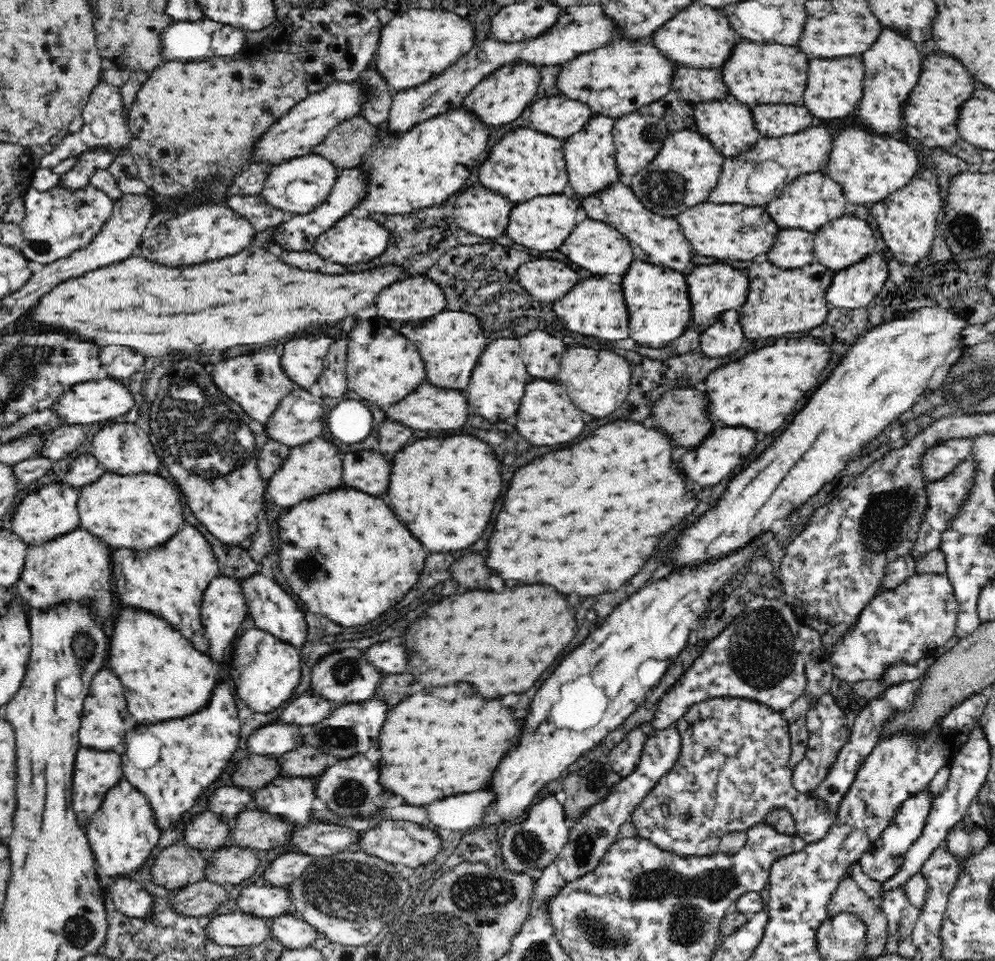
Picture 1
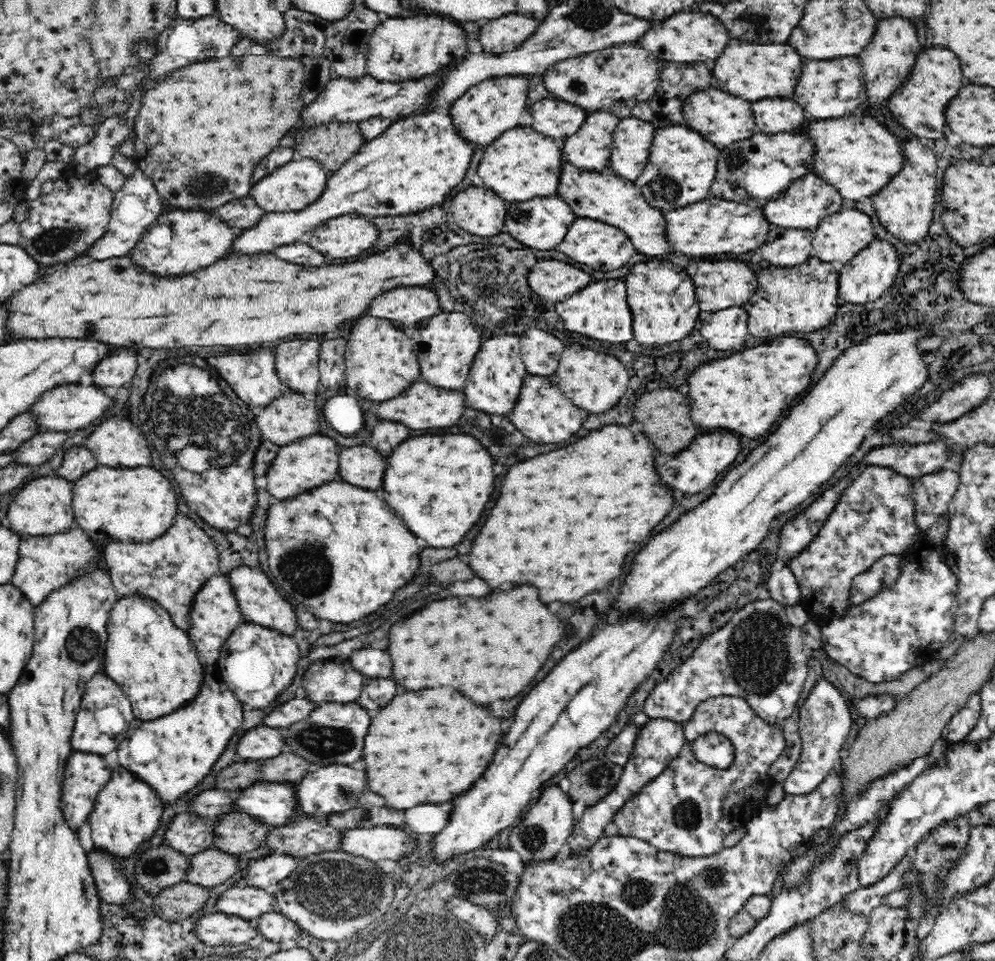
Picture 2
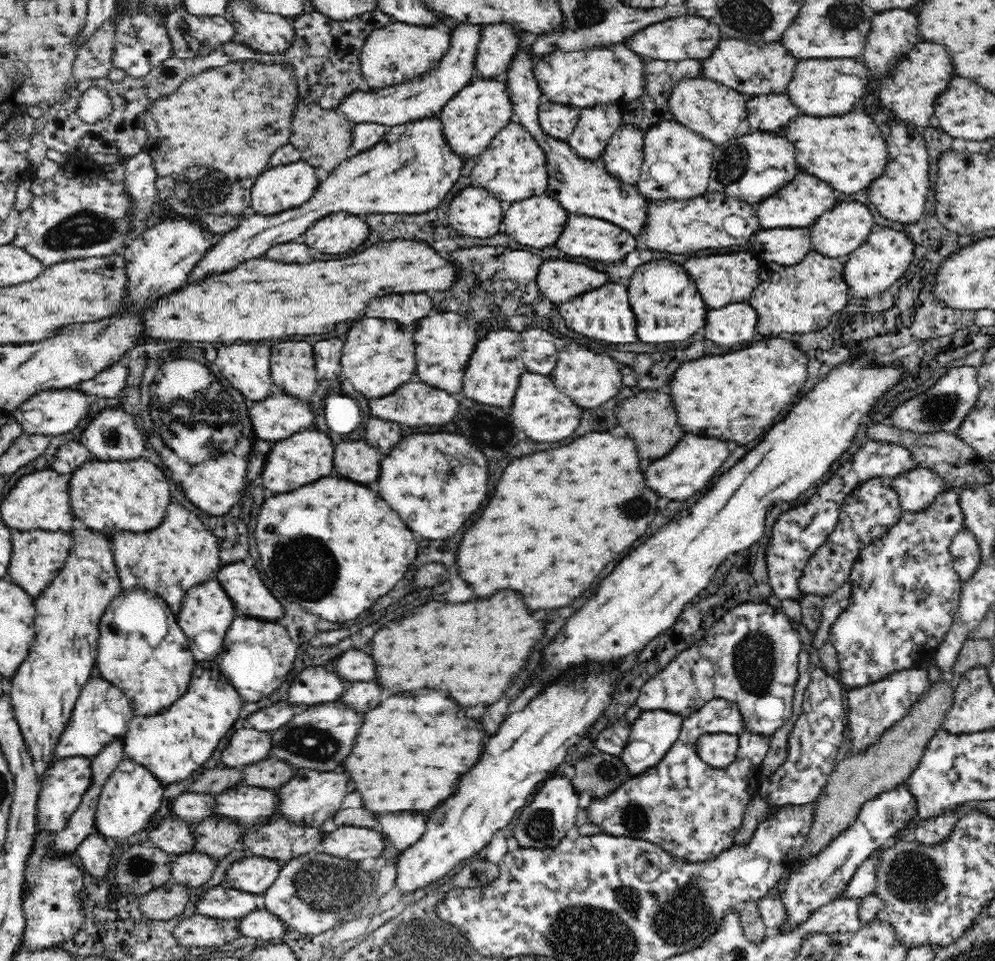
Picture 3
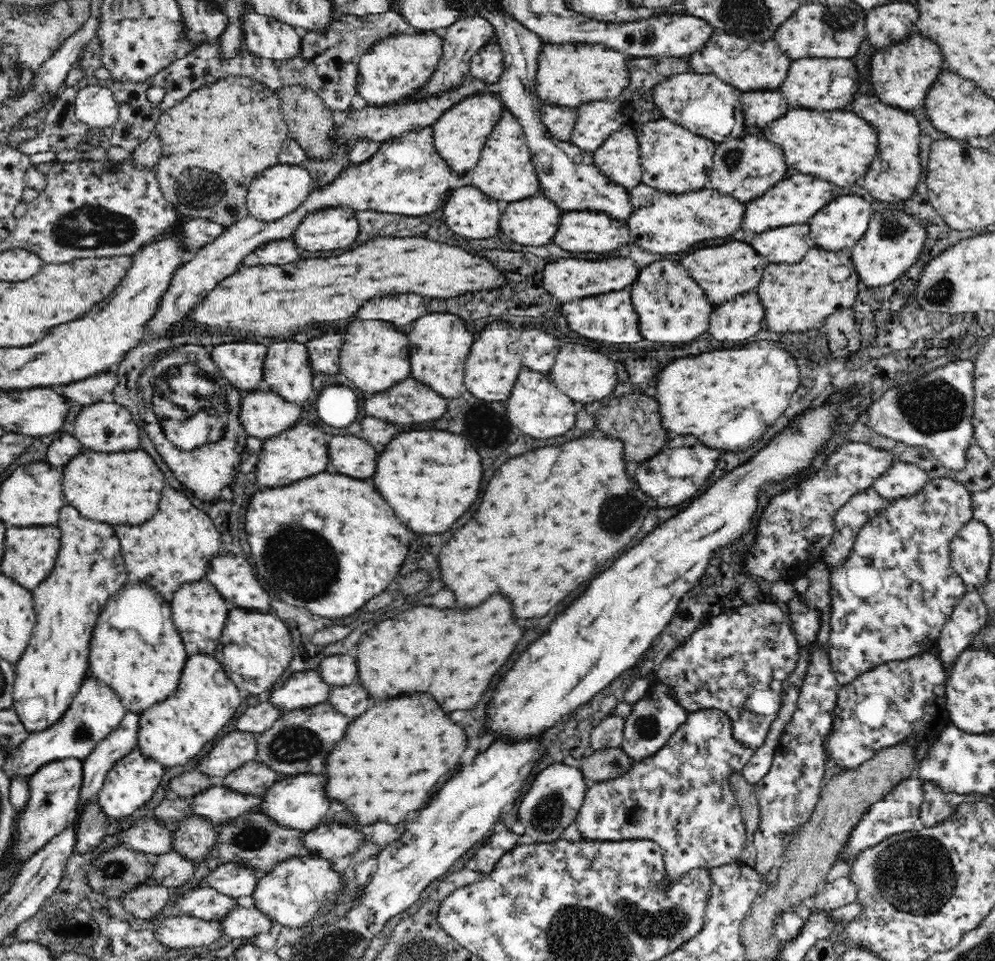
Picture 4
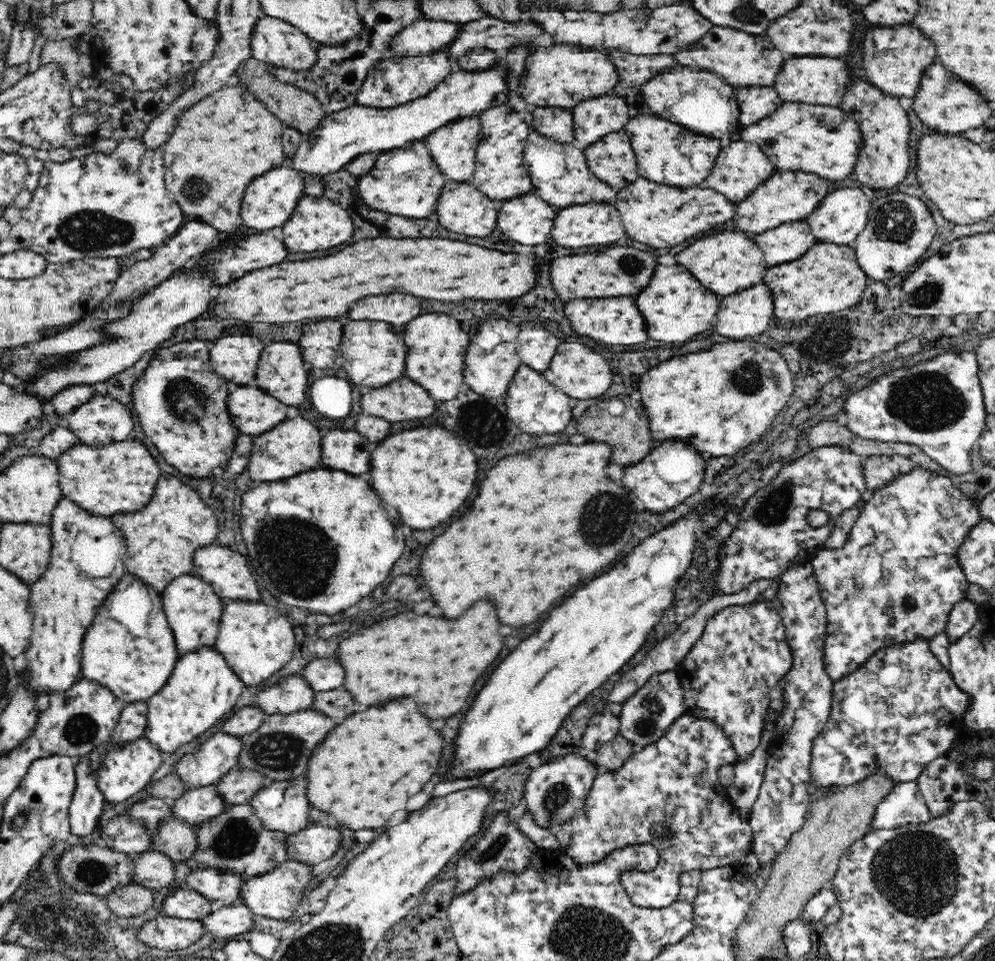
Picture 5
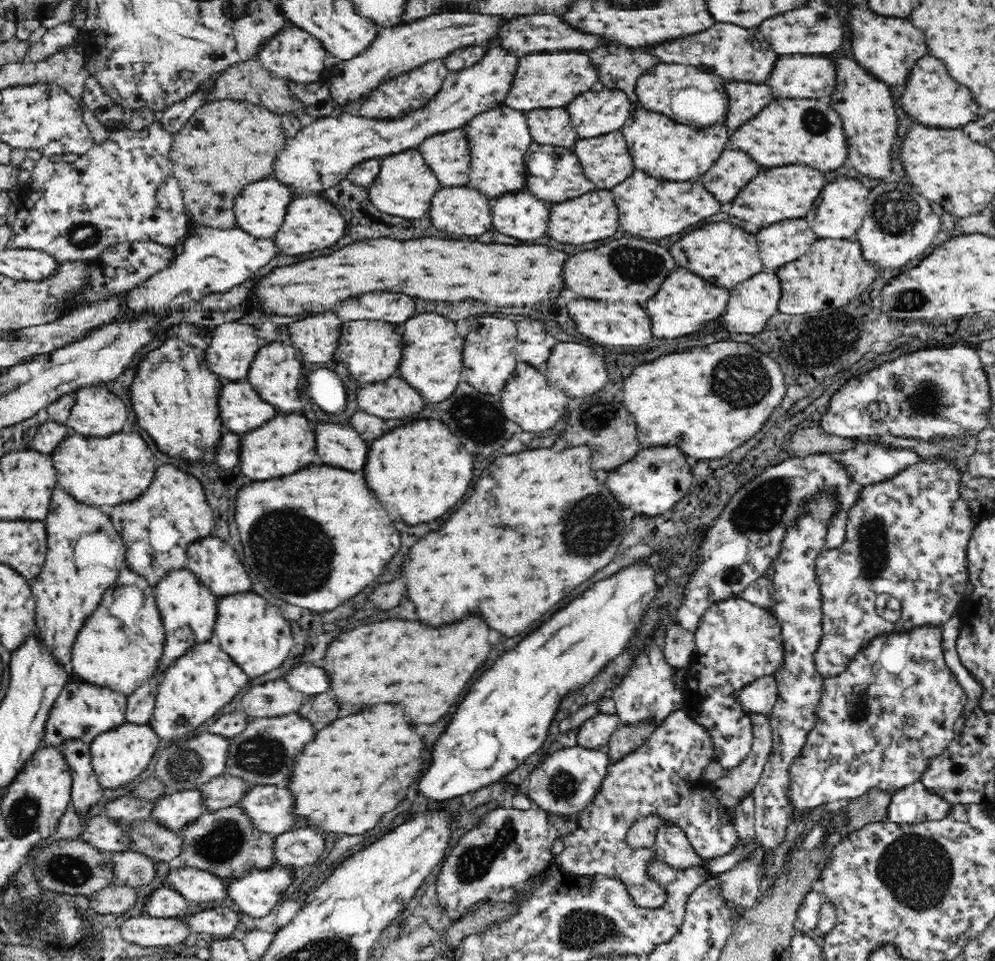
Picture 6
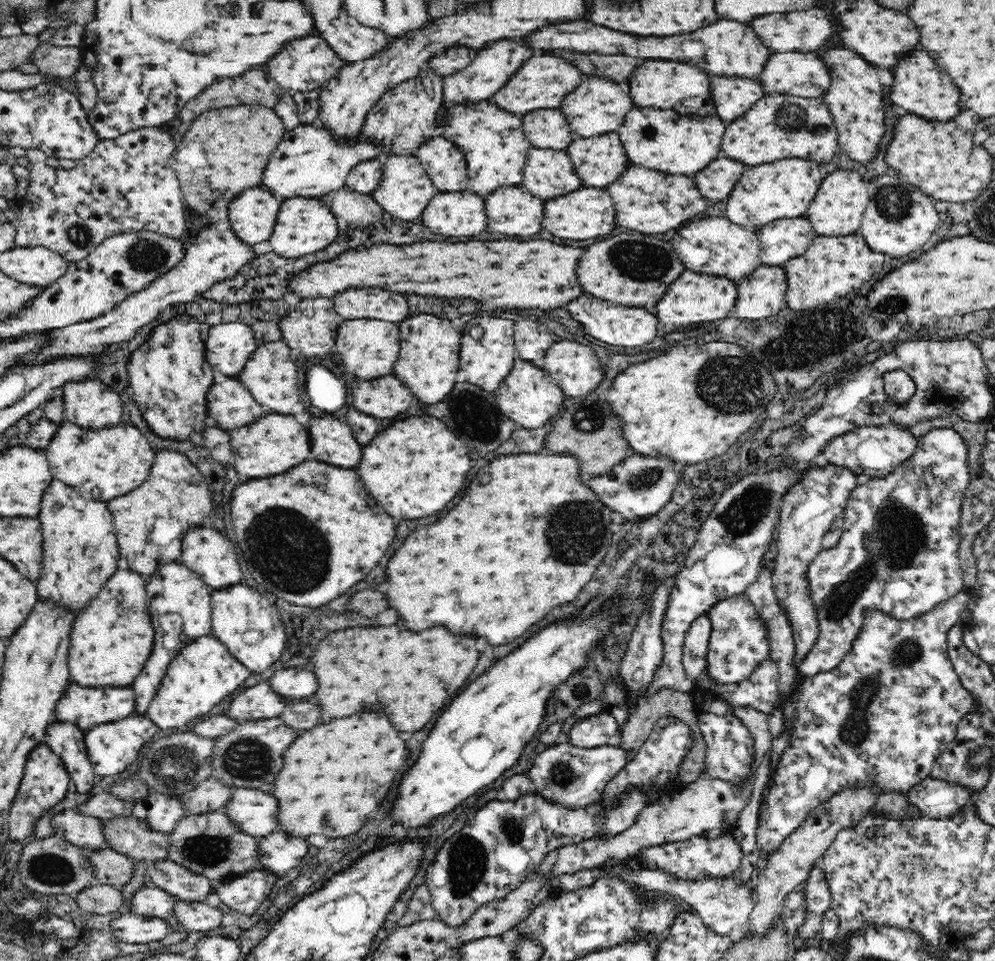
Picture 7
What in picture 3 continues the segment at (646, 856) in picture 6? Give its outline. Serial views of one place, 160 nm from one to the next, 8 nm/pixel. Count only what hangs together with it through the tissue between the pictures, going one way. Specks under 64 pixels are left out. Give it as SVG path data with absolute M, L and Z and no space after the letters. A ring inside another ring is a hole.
M721 698L709 700L704 706L683 718L676 742L654 766L633 775L632 779L623 782L616 790L604 796L592 797L586 808L588 820L590 824L598 826L602 834L652 842L681 864L718 860L720 854L737 846L736 835L744 822L748 800L758 791L758 778L762 773L764 754L768 752L768 742L769 738L760 735L741 734L740 711L734 703ZM720 733L738 734L739 746L734 760L728 766L716 768L702 760L698 754L698 741L704 735Z

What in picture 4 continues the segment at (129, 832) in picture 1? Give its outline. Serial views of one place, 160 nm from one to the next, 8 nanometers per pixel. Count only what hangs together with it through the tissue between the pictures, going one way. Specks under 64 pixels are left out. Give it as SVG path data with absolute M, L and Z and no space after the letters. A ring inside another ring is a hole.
M136 745L126 756L116 760L114 766L108 770L96 801L101 804L108 817L121 819L131 815L134 810L151 800L155 790L160 788L158 784L160 784L165 770L166 768L161 762L144 754L140 745Z

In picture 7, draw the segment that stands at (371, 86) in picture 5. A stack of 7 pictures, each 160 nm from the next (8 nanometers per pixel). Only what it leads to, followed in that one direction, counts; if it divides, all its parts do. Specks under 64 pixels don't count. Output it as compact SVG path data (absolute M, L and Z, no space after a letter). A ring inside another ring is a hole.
M423 68L414 78L389 90L370 110L359 141L372 145L384 157L412 156L428 140L440 136L438 114L442 108L443 77L432 69Z

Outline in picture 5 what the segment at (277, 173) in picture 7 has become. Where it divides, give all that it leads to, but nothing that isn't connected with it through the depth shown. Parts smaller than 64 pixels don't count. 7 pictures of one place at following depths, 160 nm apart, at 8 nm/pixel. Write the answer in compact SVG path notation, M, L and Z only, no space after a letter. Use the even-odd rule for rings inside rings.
M499 55L496 62L484 70L450 73L425 97L405 105L375 109L354 104L338 112L326 113L310 132L303 134L284 166L290 166L302 177L330 177L362 154L374 152L381 155L416 141L424 141L430 133L451 122L464 117L478 117L485 110L509 104L510 95L509 66L506 56Z

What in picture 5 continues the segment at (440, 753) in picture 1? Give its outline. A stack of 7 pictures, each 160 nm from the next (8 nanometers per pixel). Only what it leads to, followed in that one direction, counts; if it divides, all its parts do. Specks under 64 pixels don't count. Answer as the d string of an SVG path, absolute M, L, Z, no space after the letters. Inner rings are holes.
M412 700L372 706L332 728L326 738L312 750L306 770L306 798L314 810L332 814L338 826L348 830L380 828L388 822L392 812L402 810L406 800L422 790L424 782L438 766L440 748L442 738L428 726L428 720L418 714L418 708Z

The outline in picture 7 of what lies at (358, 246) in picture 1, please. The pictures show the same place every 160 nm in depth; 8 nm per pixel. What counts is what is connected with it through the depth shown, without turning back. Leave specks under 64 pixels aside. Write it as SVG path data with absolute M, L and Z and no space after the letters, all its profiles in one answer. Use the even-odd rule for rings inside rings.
M294 197L281 200L274 228L269 236L272 250L277 255L295 259L314 254L326 248L330 242L334 242L334 238L336 238L336 217L320 198Z

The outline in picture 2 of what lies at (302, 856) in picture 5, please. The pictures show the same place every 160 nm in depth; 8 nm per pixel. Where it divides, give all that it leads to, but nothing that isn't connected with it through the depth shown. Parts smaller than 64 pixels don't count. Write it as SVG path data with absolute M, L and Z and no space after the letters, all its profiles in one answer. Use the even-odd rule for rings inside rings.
M378 825L372 828L352 827L343 832L339 851L377 863L383 859L399 860L408 850L412 850L412 837L395 830L388 825Z

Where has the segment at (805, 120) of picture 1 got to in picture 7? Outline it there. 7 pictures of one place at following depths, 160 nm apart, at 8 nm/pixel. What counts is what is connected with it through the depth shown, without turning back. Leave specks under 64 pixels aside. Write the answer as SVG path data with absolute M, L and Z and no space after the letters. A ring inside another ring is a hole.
M710 78L710 96L716 106L716 114L722 120L734 120L746 112L758 98L762 98L762 86L746 78Z

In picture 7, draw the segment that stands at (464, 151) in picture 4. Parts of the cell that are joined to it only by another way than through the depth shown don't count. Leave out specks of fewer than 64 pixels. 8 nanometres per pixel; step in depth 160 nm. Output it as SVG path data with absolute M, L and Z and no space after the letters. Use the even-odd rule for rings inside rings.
M440 135L426 141L417 151L414 156L439 192L473 191L466 174L466 161L460 158L459 151L454 150L454 144L446 142Z

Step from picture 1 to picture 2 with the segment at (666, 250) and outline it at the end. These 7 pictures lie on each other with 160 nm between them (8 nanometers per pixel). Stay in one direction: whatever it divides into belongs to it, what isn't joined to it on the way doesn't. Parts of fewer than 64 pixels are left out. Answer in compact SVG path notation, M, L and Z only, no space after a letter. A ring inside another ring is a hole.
M562 152L562 166L560 166L560 178L558 178L558 188L556 194L570 204L572 212L578 218L592 218L606 224L620 228L622 232L626 232L632 240L632 244L636 246L638 253L647 255L657 259L658 254L671 252L664 237L664 217L662 211L654 208L640 194L639 188L635 182L616 176L614 172L609 170L586 170L574 166Z

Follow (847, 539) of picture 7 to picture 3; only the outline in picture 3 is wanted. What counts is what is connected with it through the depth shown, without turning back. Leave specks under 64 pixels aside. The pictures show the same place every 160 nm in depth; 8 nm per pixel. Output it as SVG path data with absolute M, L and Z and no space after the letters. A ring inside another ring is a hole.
M949 487L940 490L941 492L934 498L934 501L928 506L922 506L920 510L902 510L900 518L880 536L876 536L874 540L870 540L868 544L864 544L858 552L854 560L853 566L850 568L850 574L846 578L845 584L850 587L850 598L848 598L848 606L842 610L842 614L838 615L836 622L831 626L829 640L834 645L837 652L840 680L843 686L851 688L854 686L864 686L870 682L878 682L882 676L894 670L904 670L916 666L920 662L932 659L932 654L935 652L938 644L942 643L942 638L953 621L953 616L957 613L960 604L963 581L960 575L953 569L952 557L950 557L951 542L958 534L959 530L965 528L965 518L962 510L962 495L958 489Z

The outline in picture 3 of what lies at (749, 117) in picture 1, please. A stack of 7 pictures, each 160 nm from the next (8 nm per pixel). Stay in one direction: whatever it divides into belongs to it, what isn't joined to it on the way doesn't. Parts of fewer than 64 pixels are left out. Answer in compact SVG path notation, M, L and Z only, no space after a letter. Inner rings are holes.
M703 75L694 78L682 78L676 82L666 98L666 108L672 113L672 120L682 124L704 138L711 140L716 146L747 134L749 129L746 104L749 98L744 94L712 82Z

